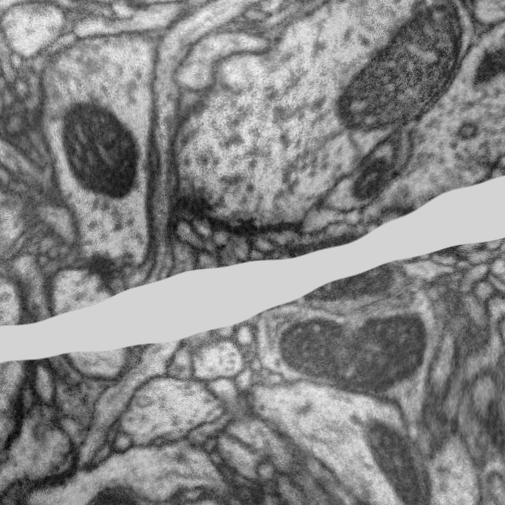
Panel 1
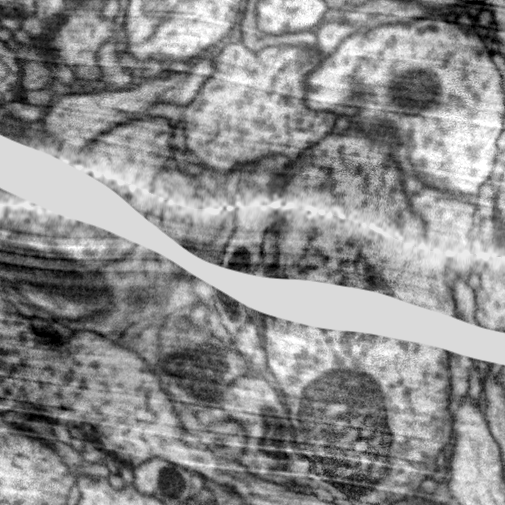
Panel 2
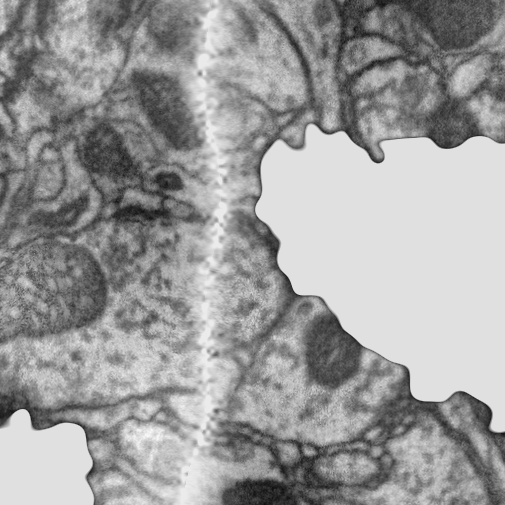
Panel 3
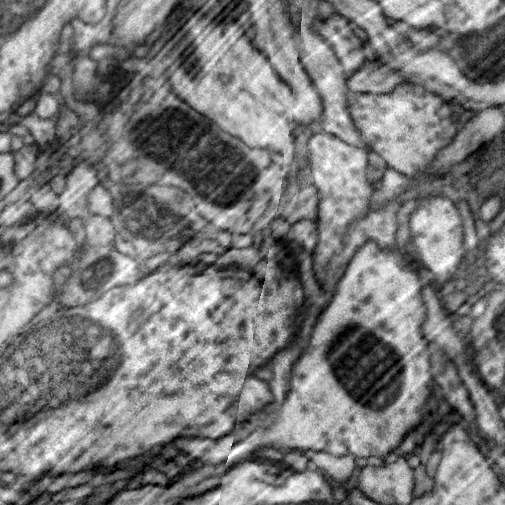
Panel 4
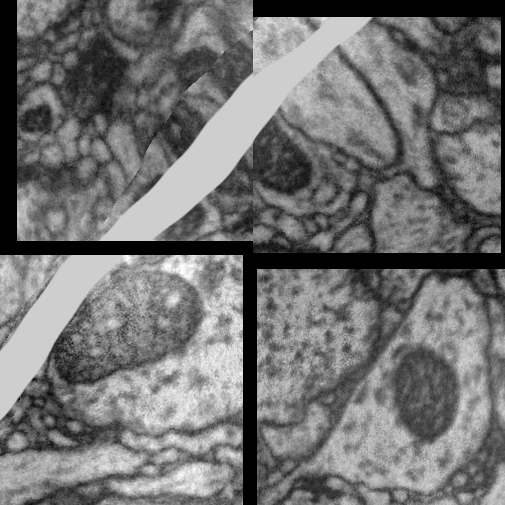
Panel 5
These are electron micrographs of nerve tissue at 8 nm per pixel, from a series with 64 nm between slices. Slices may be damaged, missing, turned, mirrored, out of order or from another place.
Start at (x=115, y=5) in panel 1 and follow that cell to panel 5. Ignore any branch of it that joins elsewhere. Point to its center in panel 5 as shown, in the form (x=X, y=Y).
(x=333, y=485)

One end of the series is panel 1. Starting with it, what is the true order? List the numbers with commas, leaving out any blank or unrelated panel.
1, 4, 5, 3, 2

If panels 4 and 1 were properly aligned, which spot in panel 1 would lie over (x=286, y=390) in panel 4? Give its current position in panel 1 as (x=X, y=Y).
(x=156, y=88)

